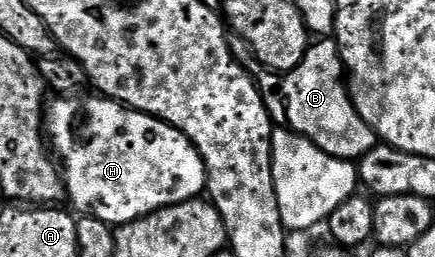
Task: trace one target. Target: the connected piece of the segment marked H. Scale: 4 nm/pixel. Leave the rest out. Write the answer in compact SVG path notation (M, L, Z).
M61 95L56 98L58 101L50 100L43 121L52 152L59 158L63 170L68 204L78 214L120 227L151 215L156 209L167 209L170 205L200 198L206 192L203 159L178 129L104 95L77 96L81 95Z

